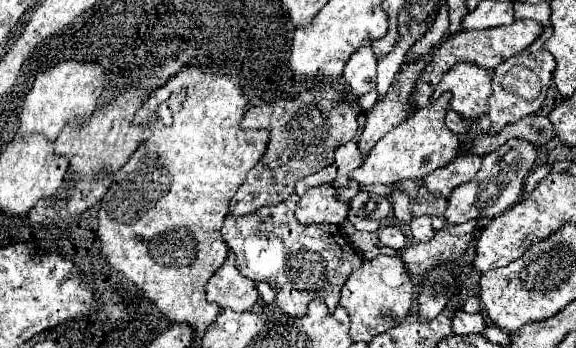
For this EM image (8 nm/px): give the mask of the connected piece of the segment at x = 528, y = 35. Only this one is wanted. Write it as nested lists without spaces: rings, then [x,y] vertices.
[[[514,21],[512,25],[494,27],[494,29],[486,29],[486,31],[458,31],[456,35],[448,37],[446,41],[442,41],[436,47],[436,51],[432,53],[432,61],[424,67],[424,71],[420,73],[420,79],[416,81],[416,89],[418,91],[430,91],[430,97],[432,97],[434,87],[436,87],[436,79],[440,79],[440,75],[446,69],[450,69],[452,65],[456,65],[458,61],[474,63],[478,67],[492,71],[502,61],[506,61],[508,57],[512,57],[512,55],[524,51],[528,45],[532,45],[532,41],[536,41],[540,37],[540,31],[542,31],[542,25],[536,21]]]

